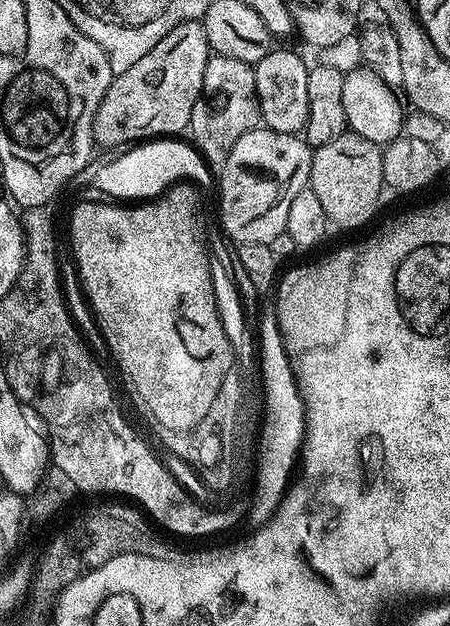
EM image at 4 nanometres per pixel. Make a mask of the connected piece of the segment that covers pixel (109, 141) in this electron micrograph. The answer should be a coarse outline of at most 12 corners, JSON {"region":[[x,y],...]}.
{"region":[[201,20],[115,76],[102,145],[185,134],[211,55]]}

